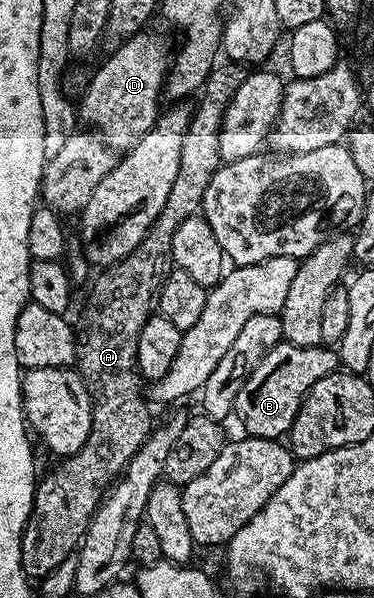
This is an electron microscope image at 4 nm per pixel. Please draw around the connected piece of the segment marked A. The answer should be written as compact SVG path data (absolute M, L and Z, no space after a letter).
M230 61L220 62L210 73L209 77L203 82L201 88L201 96L203 100L198 104L194 104L191 112L191 120L189 121L189 129L185 135L185 141L181 143L181 165L177 168L177 177L173 180L173 189L169 189L169 197L165 201L165 209L161 209L161 213L157 213L157 221L153 221L153 225L149 225L149 233L145 233L145 237L141 241L141 245L137 245L137 249L133 249L133 253L129 253L129 257L125 257L121 261L117 261L112 267L102 268L98 272L99 275L95 279L95 284L91 287L91 292L87 295L87 304L83 307L83 312L79 315L79 320L74 320L73 330L75 333L75 363L80 377L83 379L85 389L91 398L91 428L89 429L89 437L85 437L85 445L81 445L81 449L77 449L77 453L60 458L59 463L47 476L38 480L35 489L35 500L31 506L31 515L27 518L27 524L23 526L23 536L21 537L21 565L23 572L27 574L28 580L42 581L49 573L53 573L53 569L57 569L57 565L61 565L61 561L72 558L76 554L77 548L83 541L83 534L87 531L87 526L91 520L92 515L95 514L95 509L99 505L100 499L103 498L105 492L110 488L111 484L119 478L122 470L133 457L133 453L137 453L137 449L141 449L141 445L147 440L148 435L153 430L153 422L151 423L151 411L148 400L145 398L145 391L139 388L141 384L141 376L135 365L135 358L137 357L137 337L141 337L141 329L145 325L145 321L149 321L153 312L156 310L159 301L159 290L163 288L163 282L167 279L167 274L173 269L171 261L171 250L173 249L173 233L177 229L177 225L181 225L181 221L188 219L190 215L196 214L202 208L203 194L209 185L209 181L213 177L213 173L221 166L219 158L219 130L221 129L221 121L225 109L229 105L229 101L233 97L233 93L237 93L237 89L241 89L241 81L245 81L248 72L245 70L244 64L232 63Z

